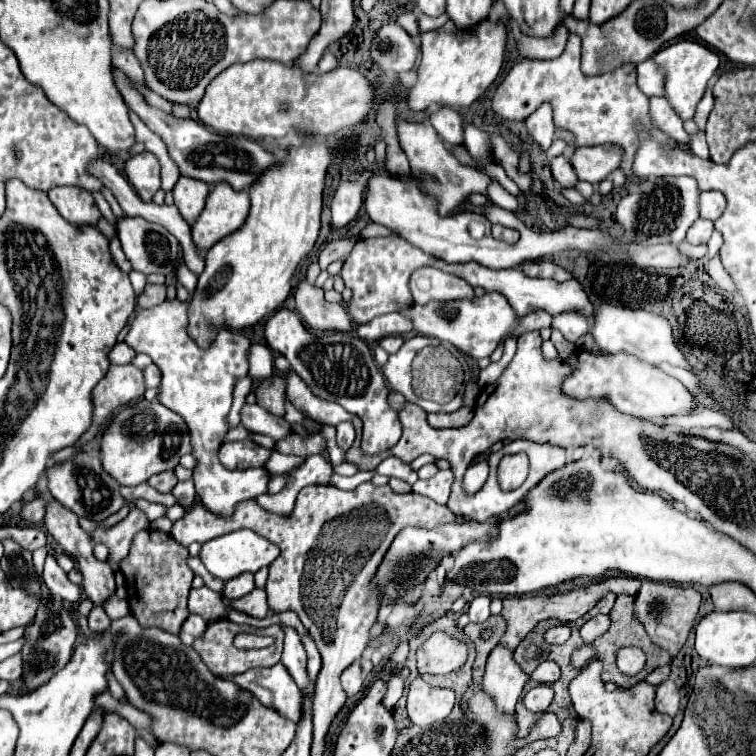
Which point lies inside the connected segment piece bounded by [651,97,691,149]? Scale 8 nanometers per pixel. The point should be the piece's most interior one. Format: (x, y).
(663, 116)

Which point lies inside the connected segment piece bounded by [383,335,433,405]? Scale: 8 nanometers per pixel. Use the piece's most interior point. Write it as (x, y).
(397, 371)

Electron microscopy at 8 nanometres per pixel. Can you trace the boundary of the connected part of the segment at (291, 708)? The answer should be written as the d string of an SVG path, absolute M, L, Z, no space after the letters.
M283 663L273 665L273 667L263 667L263 669L249 669L243 675L227 677L235 681L239 687L247 689L263 705L269 705L283 713L287 719L299 723L301 719L301 709L303 709L303 697L295 681L289 677L287 669Z

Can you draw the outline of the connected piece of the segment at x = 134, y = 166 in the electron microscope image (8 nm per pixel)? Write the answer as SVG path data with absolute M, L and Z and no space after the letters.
M147 151L133 156L125 163L125 175L143 201L151 201L161 185L159 161Z

